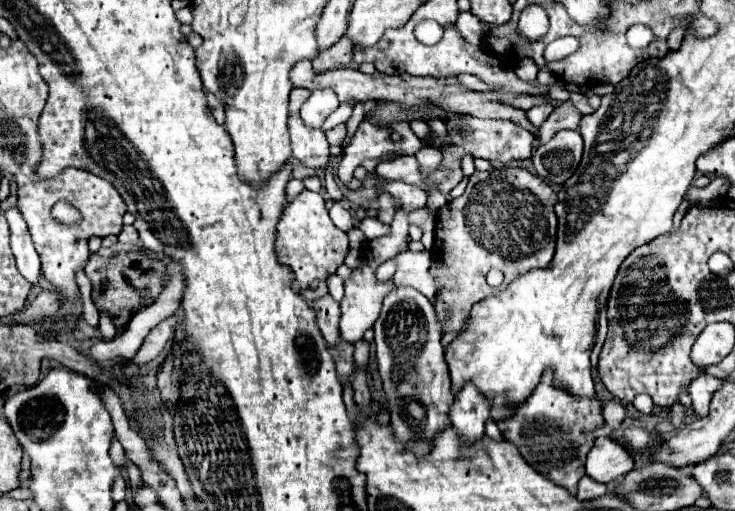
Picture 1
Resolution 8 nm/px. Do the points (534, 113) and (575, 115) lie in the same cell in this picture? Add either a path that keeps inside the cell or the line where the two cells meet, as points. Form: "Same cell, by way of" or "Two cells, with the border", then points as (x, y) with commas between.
Two cells, with the border (539, 128), (542, 126), (542, 123), (544, 123), (544, 121), (546, 121), (546, 119), (548, 119), (548, 117), (555, 111), (556, 105)

